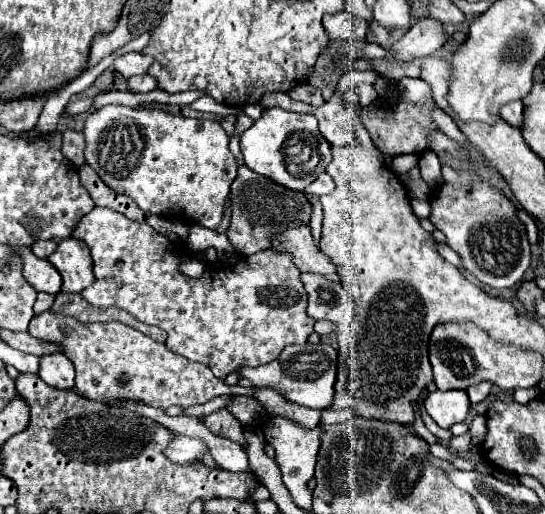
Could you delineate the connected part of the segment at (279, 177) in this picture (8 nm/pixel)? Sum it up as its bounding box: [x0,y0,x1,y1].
[241,107,331,191]

